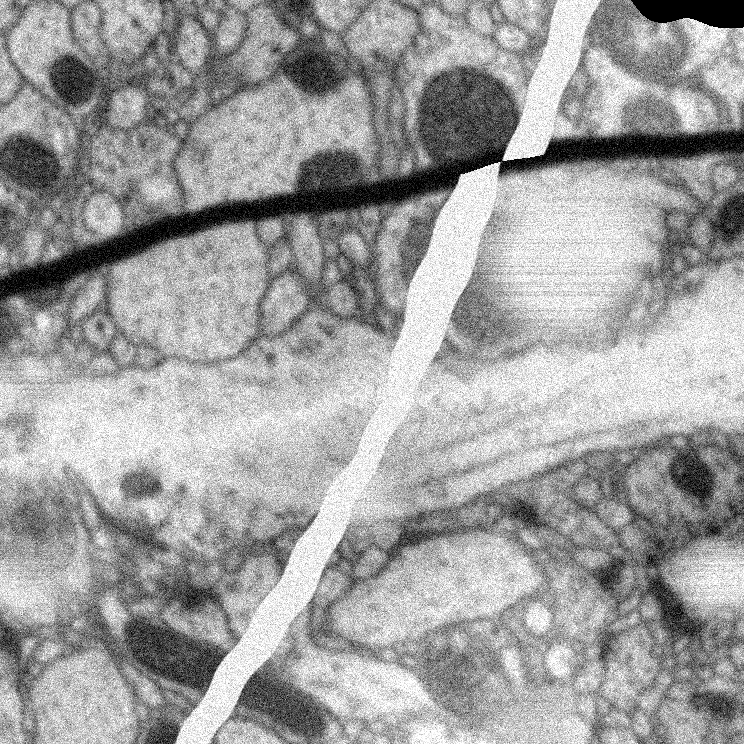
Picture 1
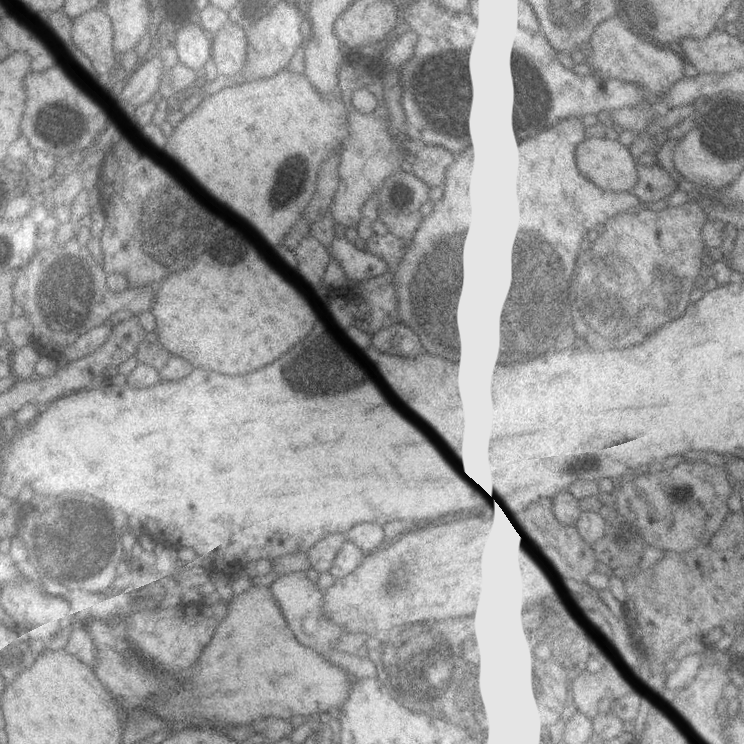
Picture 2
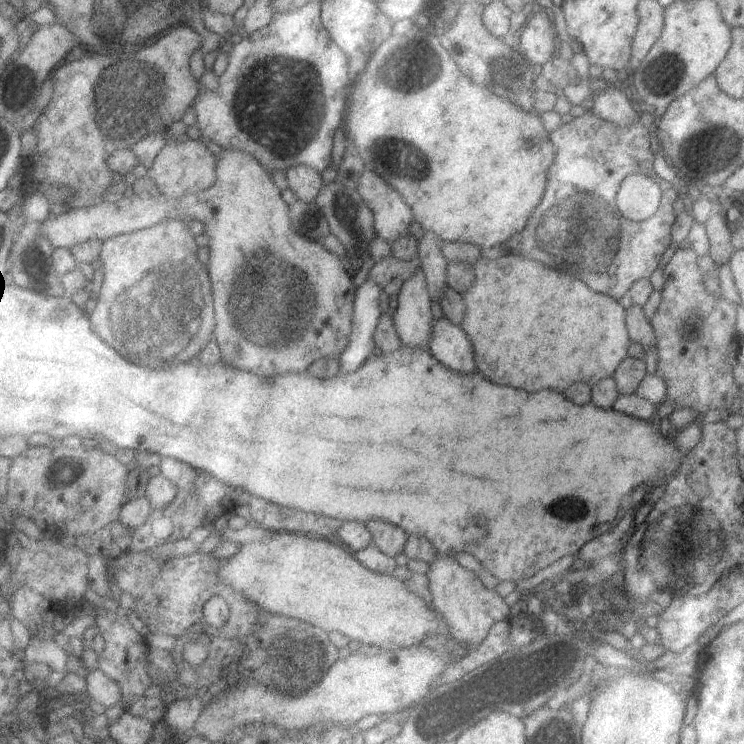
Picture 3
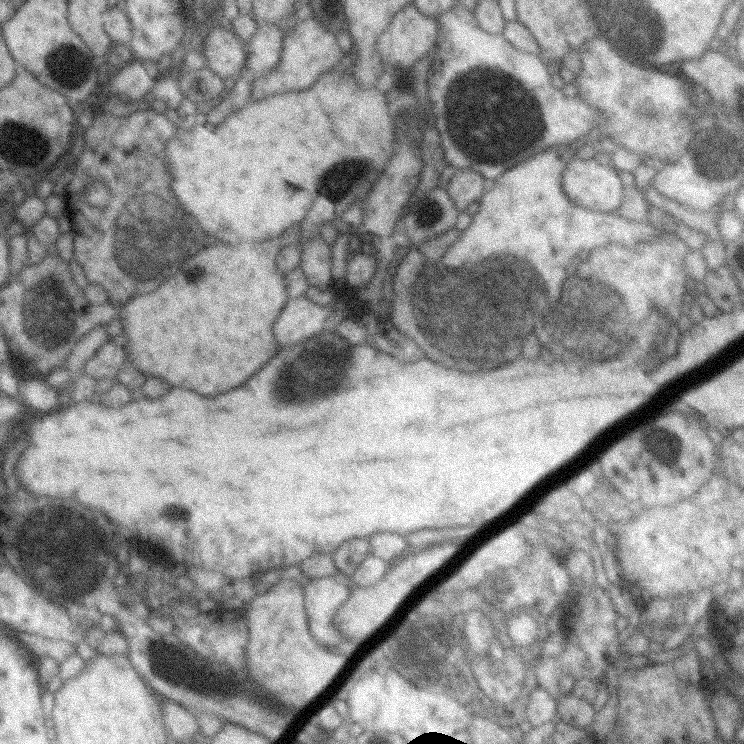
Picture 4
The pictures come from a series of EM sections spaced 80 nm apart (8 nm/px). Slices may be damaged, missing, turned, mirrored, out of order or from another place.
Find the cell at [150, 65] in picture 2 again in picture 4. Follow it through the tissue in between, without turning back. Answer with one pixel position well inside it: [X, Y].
[138, 78]

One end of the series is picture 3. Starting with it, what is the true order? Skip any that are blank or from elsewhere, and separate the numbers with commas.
3, 1, 4, 2

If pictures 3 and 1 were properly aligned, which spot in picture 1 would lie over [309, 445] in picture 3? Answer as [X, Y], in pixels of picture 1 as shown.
[428, 436]

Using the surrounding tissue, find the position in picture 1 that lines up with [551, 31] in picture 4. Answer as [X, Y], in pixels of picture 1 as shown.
[532, 25]

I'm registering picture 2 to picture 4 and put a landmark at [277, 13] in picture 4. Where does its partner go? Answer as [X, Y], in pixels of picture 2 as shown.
[239, 3]

